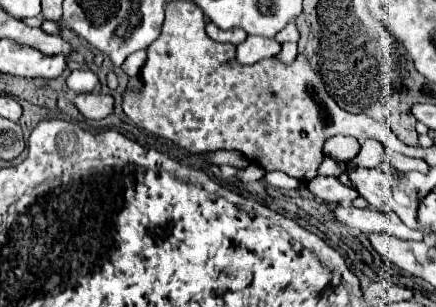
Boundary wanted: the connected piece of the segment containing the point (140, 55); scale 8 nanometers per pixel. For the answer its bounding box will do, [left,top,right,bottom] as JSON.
[123,50,145,76]

